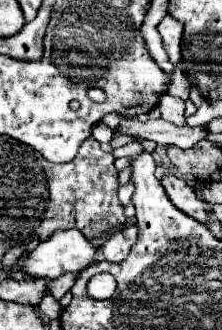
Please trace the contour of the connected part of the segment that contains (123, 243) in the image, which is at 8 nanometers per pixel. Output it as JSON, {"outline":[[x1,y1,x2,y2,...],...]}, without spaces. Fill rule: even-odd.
{"outline":[[126,225,118,231,114,231,104,245,100,247,100,251,104,253,104,259,110,263,120,263,128,257,134,241,138,239,138,227,136,225]]}

